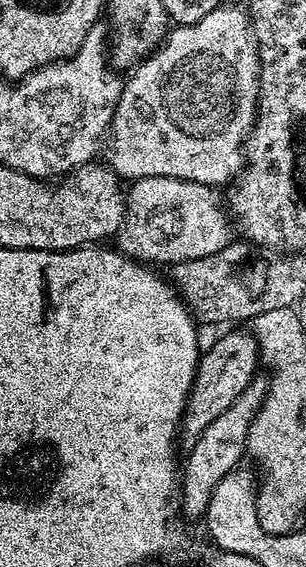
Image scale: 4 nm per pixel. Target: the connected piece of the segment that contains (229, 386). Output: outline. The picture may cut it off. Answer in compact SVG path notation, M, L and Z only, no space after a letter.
M229 329L226 331L229 332L226 335L219 336L206 351L204 348L203 354L197 361L197 373L193 378L193 387L189 391L189 400L185 402L185 413L181 417L180 434L183 436L184 446L189 449L195 445L207 425L210 425L215 417L234 405L235 399L243 393L243 389L247 388L248 383L259 371L259 352L256 337L245 329Z

